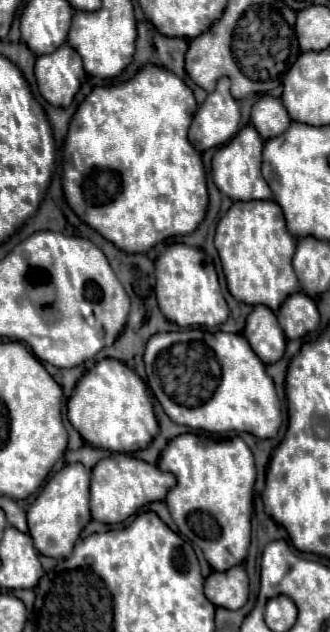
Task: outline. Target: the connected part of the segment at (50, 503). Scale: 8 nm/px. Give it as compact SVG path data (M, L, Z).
M67 464L59 470L41 490L37 500L27 510L29 534L37 552L53 558L67 558L79 538L83 526L91 520L89 514L89 478L91 474L83 464Z

